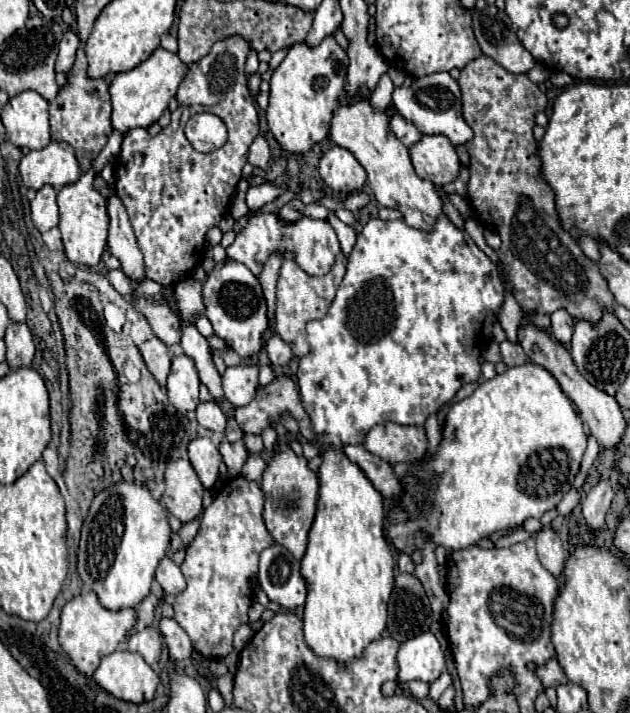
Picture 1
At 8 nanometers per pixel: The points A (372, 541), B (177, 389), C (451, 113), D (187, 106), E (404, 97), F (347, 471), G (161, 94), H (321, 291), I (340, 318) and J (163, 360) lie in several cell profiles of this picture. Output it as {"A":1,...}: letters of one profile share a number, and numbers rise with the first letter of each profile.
{"A":1,"B":2,"C":3,"D":4,"E":3,"F":1,"G":5,"H":6,"I":7,"J":8}

